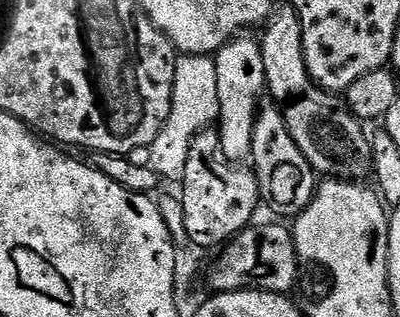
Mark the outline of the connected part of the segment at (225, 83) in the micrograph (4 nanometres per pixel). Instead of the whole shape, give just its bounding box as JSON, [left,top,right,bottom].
[213,35,267,162]

